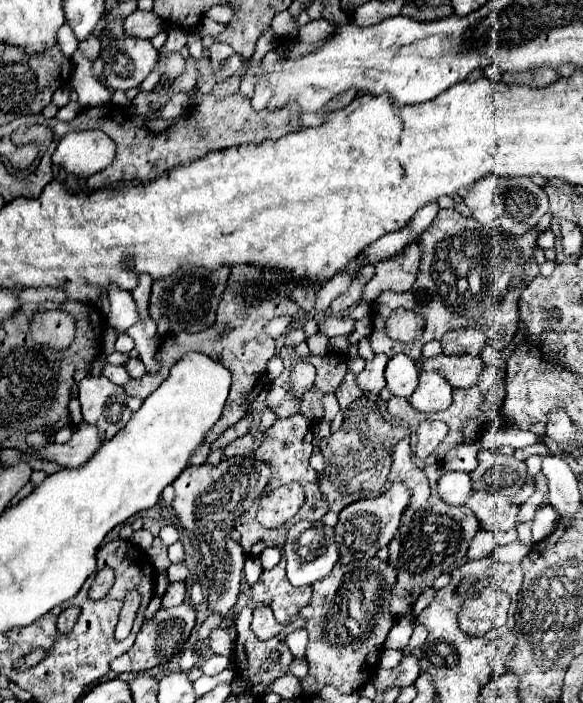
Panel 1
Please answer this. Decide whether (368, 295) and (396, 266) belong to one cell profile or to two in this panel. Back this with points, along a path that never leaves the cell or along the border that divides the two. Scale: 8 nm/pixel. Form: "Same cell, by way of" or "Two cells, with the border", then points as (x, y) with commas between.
Same cell, by way of (385, 279)

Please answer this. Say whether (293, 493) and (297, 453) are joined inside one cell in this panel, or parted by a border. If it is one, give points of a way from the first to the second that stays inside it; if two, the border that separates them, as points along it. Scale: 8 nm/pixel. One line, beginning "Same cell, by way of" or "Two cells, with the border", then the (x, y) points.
Two cells, with the border (279, 487), (292, 482), (299, 482), (305, 490), (306, 503), (294, 516), (293, 521)

